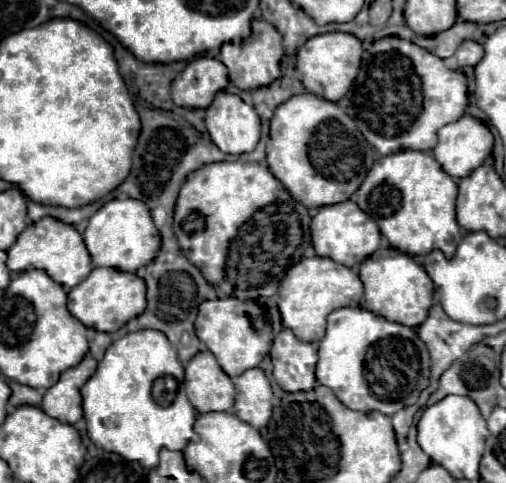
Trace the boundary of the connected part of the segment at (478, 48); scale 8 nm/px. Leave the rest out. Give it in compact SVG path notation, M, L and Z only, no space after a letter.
M464 41L456 51L456 59L460 67L466 67L466 65L474 67L482 57L484 57L484 47L476 41Z

